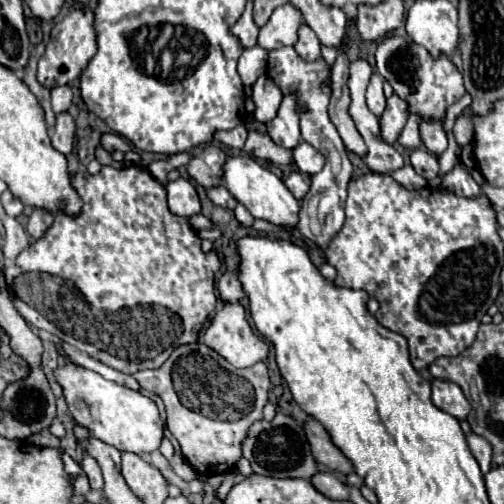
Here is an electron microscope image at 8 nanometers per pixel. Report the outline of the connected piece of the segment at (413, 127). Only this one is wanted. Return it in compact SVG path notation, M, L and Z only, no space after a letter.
M410 115L402 133L400 133L400 139L398 143L408 147L408 149L420 149L422 147L422 139L420 139L420 119L416 115Z

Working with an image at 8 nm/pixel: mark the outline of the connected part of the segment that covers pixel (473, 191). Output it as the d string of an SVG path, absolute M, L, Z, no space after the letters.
M458 161L456 169L444 174L442 176L442 189L456 193L460 197L480 197L480 185L468 175L466 167Z

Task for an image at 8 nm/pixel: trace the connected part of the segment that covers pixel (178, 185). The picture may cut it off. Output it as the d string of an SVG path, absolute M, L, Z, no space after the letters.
M188 179L170 181L166 185L166 191L168 191L168 205L170 205L172 213L176 213L180 217L192 217L192 215L200 213L198 193Z

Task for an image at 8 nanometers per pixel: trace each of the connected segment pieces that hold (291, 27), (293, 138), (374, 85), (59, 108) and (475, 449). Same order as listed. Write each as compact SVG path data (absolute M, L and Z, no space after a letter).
M286 3L278 7L268 19L268 23L260 29L258 45L266 51L272 51L284 45L294 45L298 41L300 25L302 25L302 13L292 3Z
M284 95L278 115L266 123L268 135L276 145L282 147L296 147L300 143L300 127L298 127L298 113L296 113L296 97Z
M374 73L374 75L370 77L368 89L366 89L366 105L368 105L368 109L370 109L376 117L380 117L382 111L384 111L384 107L386 107L386 97L384 97L384 93L382 93L382 77L380 77L378 73Z
M68 85L52 89L52 109L54 109L56 115L68 111L70 103L72 103L72 91L70 91Z
M468 433L466 439L468 439L468 447L470 447L474 459L478 461L482 473L488 473L488 469L492 467L492 447L488 445L488 441L484 437L480 437L476 433Z

